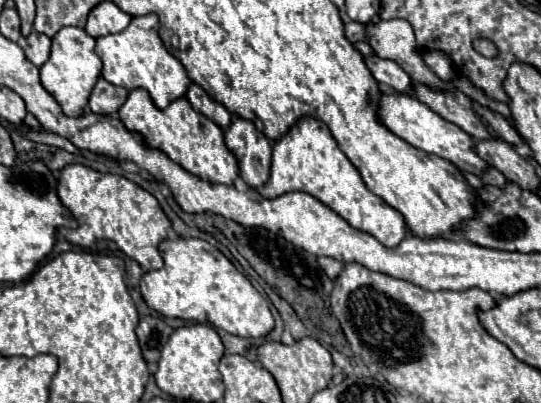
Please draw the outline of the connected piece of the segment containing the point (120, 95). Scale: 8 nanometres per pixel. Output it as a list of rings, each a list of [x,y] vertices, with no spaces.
[[[98,78],[94,90],[92,90],[92,96],[90,96],[90,102],[88,102],[88,108],[96,114],[114,114],[120,110],[120,106],[126,102],[126,96],[128,96],[128,90],[126,88],[118,88],[110,82],[106,82],[104,78]]]

